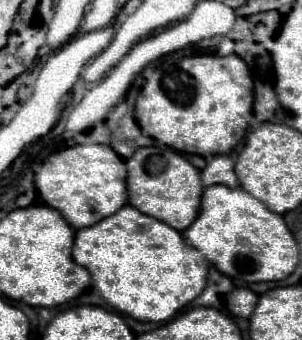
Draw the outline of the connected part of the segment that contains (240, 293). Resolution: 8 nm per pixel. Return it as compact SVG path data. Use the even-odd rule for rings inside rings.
M249 288L233 290L227 296L229 312L235 314L235 316L239 316L239 318L249 318L251 312L253 312L253 308L255 308L255 302L257 302L257 296Z

